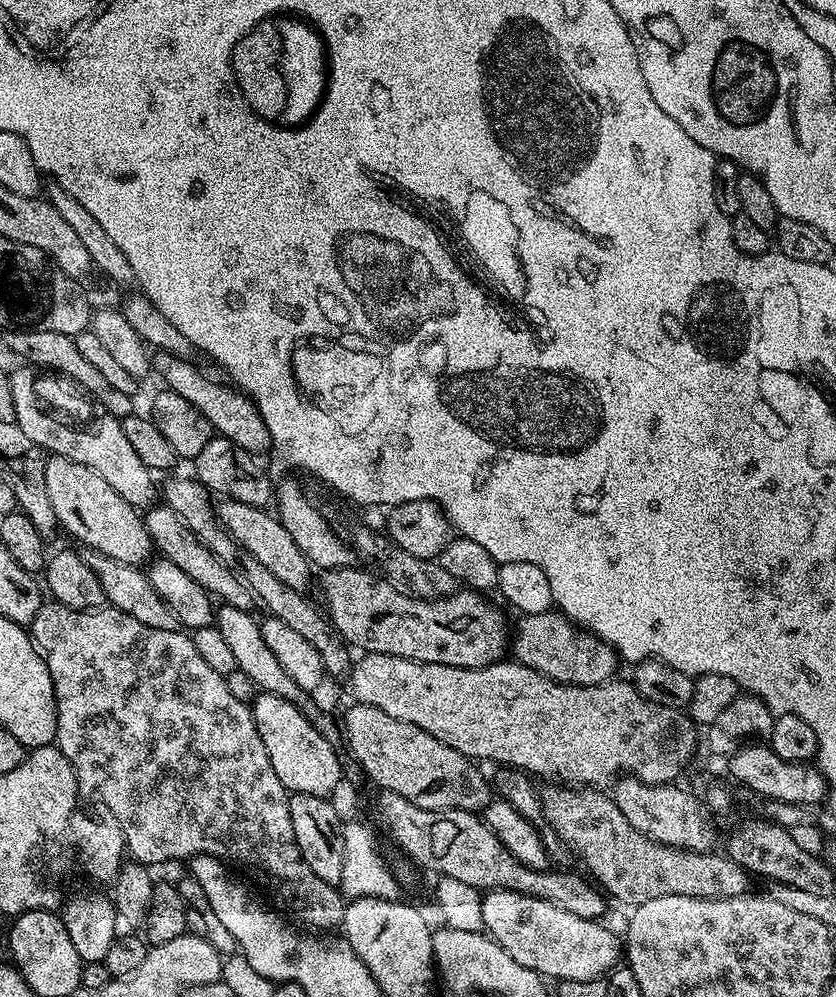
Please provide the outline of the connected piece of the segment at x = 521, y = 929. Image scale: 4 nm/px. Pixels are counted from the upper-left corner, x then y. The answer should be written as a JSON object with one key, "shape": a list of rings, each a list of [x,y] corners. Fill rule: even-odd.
{"shape":[[[492,889],[491,892],[485,893],[481,897],[481,916],[483,918],[483,929],[492,937],[493,940],[499,942],[502,945],[503,949],[506,950],[508,954],[519,965],[526,966],[527,969],[534,970],[536,973],[541,976],[550,979],[554,978],[555,981],[592,981],[598,980],[604,977],[607,977],[609,973],[613,971],[621,963],[622,960],[622,940],[615,936],[608,928],[603,928],[603,923],[588,920],[580,919],[577,915],[569,914],[564,910],[557,908],[550,904],[550,902],[545,902],[542,899],[534,898],[532,895],[522,894],[518,891],[498,891]]]}

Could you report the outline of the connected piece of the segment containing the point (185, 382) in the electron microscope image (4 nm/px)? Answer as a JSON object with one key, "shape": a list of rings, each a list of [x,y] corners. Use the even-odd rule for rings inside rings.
{"shape":[[[160,354],[157,357],[154,360],[154,368],[157,373],[160,371],[164,375],[164,380],[168,383],[165,385],[171,391],[182,394],[182,398],[186,398],[186,402],[198,406],[198,410],[202,410],[202,414],[206,414],[213,433],[225,436],[230,442],[242,446],[242,450],[253,454],[261,454],[260,452],[273,447],[270,430],[266,430],[266,422],[260,417],[260,412],[251,396],[240,390],[227,392],[222,385],[211,384],[192,365],[193,361],[191,359],[167,354]]]}

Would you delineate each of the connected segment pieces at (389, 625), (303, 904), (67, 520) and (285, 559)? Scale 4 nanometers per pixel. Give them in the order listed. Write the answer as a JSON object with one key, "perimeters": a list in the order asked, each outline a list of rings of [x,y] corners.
{"perimeters":[[[[356,567],[329,568],[321,571],[318,576],[320,592],[324,595],[323,611],[345,645],[357,644],[358,647],[364,648],[360,650],[365,653],[386,654],[423,664],[455,668],[485,668],[505,659],[510,648],[510,624],[504,621],[503,614],[488,601],[487,595],[475,590],[457,590],[441,600],[423,600],[398,590],[383,576],[367,567]]],[[[44,602],[41,603],[38,614],[34,618],[34,622],[30,625],[30,635],[33,644],[36,645],[36,649],[40,651],[40,657],[46,662],[46,666],[50,670],[50,678],[54,686],[54,694],[56,695],[55,747],[59,748],[60,753],[72,763],[72,769],[76,771],[76,786],[79,795],[81,797],[96,795],[97,798],[104,803],[103,811],[119,822],[120,829],[124,832],[124,843],[126,845],[127,855],[131,857],[135,863],[153,866],[152,864],[164,864],[167,860],[184,860],[184,862],[188,862],[191,861],[194,856],[215,856],[217,860],[227,862],[229,865],[235,866],[235,864],[241,864],[242,867],[249,868],[252,872],[261,872],[262,875],[269,876],[272,881],[269,882],[268,888],[272,891],[273,898],[285,908],[283,911],[287,913],[297,925],[303,926],[308,930],[336,930],[343,925],[344,905],[346,903],[345,897],[337,885],[322,882],[322,878],[318,878],[318,874],[314,874],[314,870],[310,870],[310,866],[306,866],[306,862],[302,858],[302,850],[298,850],[298,842],[294,842],[294,825],[290,823],[290,806],[288,805],[290,793],[287,788],[282,786],[282,782],[278,782],[278,774],[274,774],[274,766],[270,766],[270,758],[266,754],[266,746],[262,746],[262,738],[258,738],[258,726],[254,726],[251,707],[249,707],[247,703],[243,704],[243,702],[232,693],[232,688],[227,684],[229,681],[226,677],[212,670],[209,667],[209,663],[198,654],[198,651],[195,650],[192,637],[187,631],[154,630],[154,626],[145,626],[142,622],[138,622],[138,618],[130,618],[130,614],[126,614],[122,610],[111,606],[100,606],[95,610],[81,610],[78,608],[67,608],[64,604],[55,602]]],[[[49,455],[46,491],[50,494],[50,503],[54,505],[57,525],[63,531],[65,528],[74,539],[81,540],[88,550],[137,566],[143,565],[153,555],[152,540],[148,537],[143,515],[132,508],[126,498],[110,490],[102,474],[94,474],[90,466],[70,462],[70,458]]],[[[224,500],[221,505],[218,508],[220,525],[231,534],[234,542],[238,542],[241,548],[247,548],[249,554],[258,562],[262,562],[262,566],[266,566],[270,574],[275,574],[281,582],[286,582],[286,586],[299,592],[304,592],[311,580],[313,583],[313,565],[304,557],[302,550],[294,542],[294,538],[290,538],[286,526],[282,526],[280,519],[271,511],[246,506],[237,500]]]]}

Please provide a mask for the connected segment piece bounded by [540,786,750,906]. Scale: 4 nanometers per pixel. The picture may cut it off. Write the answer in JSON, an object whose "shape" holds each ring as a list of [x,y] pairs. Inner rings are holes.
{"shape":[[[548,786],[540,792],[540,807],[543,819],[548,819],[557,838],[588,867],[587,875],[611,899],[613,896],[627,906],[666,894],[721,900],[749,891],[749,873],[727,855],[715,856],[712,850],[687,852],[685,848],[659,844],[626,822],[626,814],[618,810],[607,791],[591,786]]]}

